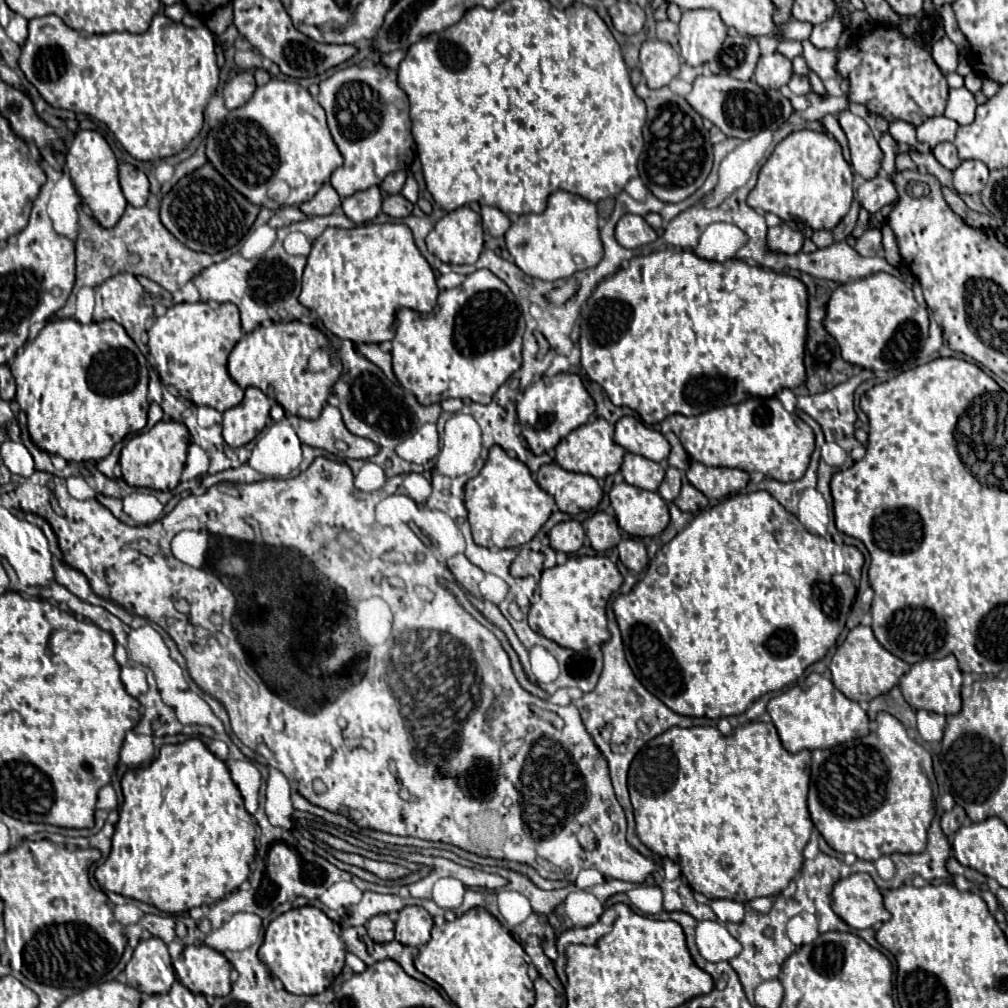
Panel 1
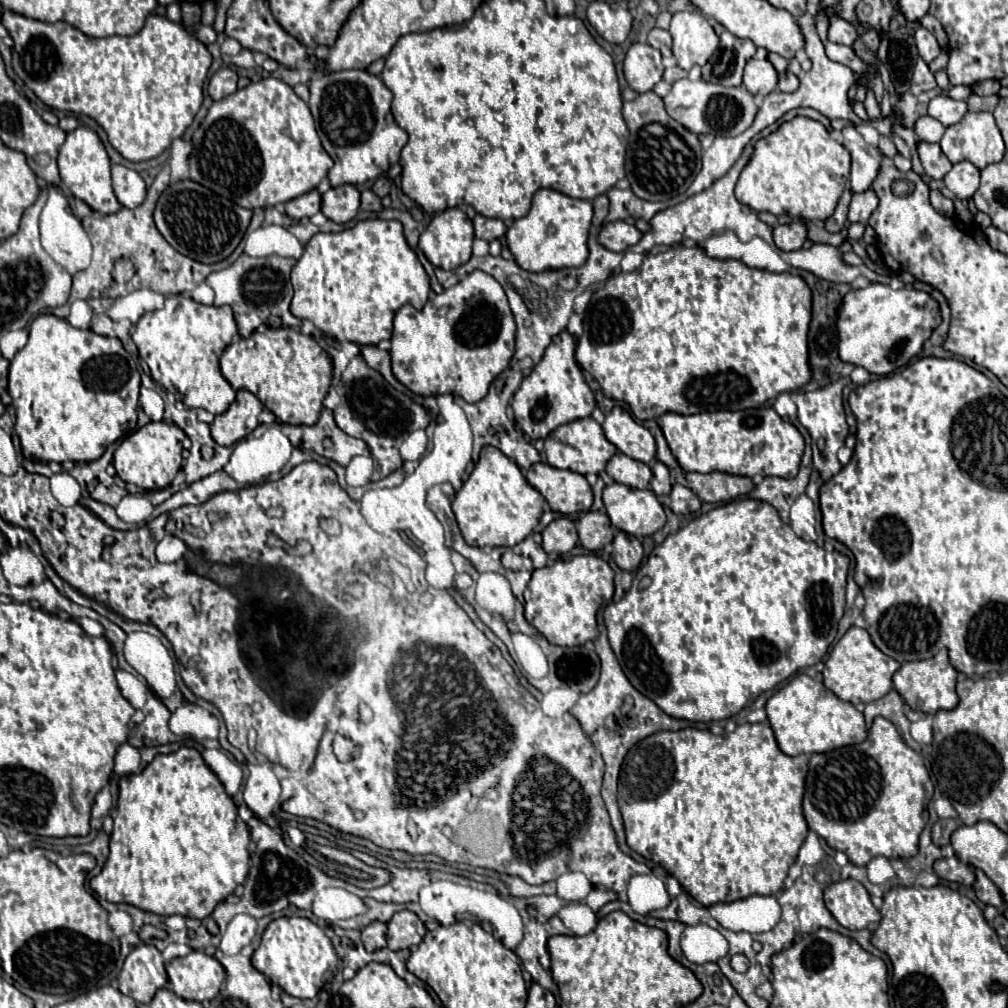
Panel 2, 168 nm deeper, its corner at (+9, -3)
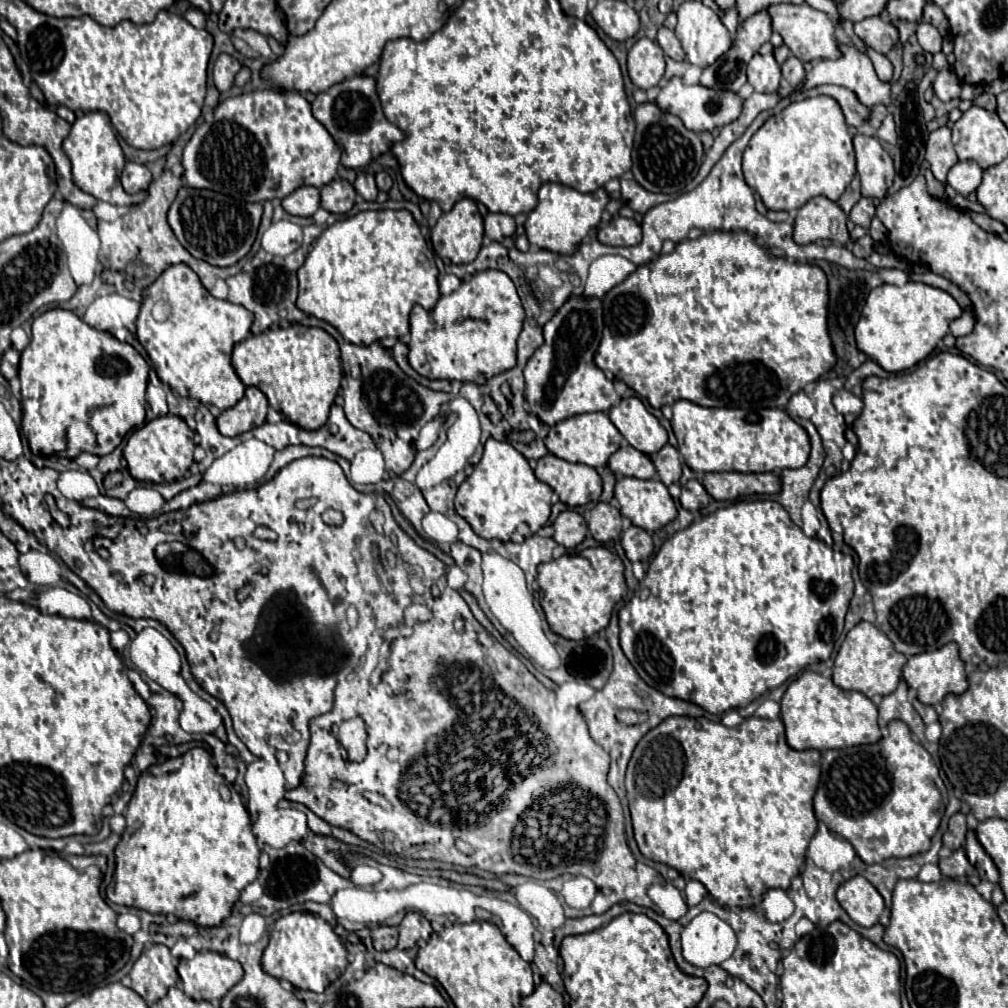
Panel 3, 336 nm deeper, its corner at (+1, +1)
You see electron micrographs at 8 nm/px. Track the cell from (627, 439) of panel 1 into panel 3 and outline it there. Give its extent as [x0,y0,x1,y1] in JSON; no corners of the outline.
[609,396,667,456]

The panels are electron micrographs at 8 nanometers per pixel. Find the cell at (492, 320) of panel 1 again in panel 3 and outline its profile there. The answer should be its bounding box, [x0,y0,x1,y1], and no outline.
[409,270,523,384]

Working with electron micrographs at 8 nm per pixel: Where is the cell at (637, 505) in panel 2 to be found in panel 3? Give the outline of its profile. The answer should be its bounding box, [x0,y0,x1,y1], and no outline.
[615,478,677,532]

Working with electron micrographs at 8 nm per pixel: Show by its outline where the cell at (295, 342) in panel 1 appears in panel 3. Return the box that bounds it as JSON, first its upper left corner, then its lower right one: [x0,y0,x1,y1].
[231,324,341,430]

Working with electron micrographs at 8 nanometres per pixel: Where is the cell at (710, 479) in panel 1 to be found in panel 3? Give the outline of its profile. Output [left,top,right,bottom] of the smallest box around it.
[703,472,779,500]

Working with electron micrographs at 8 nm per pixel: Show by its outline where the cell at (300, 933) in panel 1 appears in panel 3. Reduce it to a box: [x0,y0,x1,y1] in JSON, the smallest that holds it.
[261,912,347,994]

